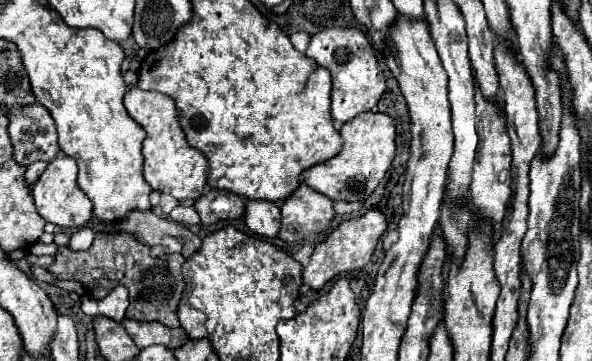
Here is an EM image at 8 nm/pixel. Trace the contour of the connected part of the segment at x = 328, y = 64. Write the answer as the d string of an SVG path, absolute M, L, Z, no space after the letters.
M333 27L323 29L311 37L307 57L315 59L321 67L331 71L331 115L333 119L347 123L351 117L371 111L385 91L385 77L379 69L379 53L369 37L359 27Z

